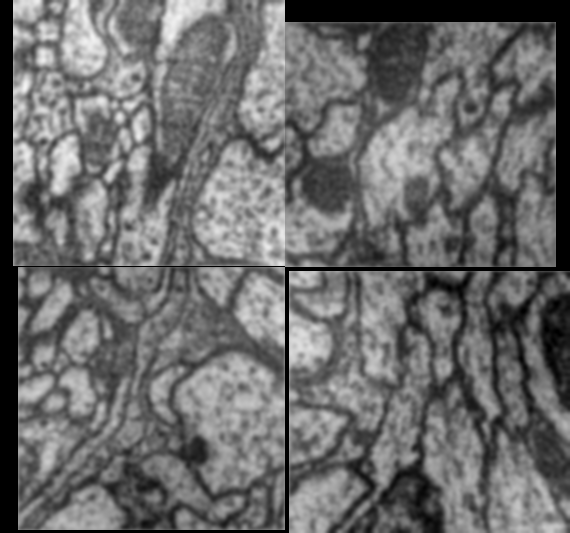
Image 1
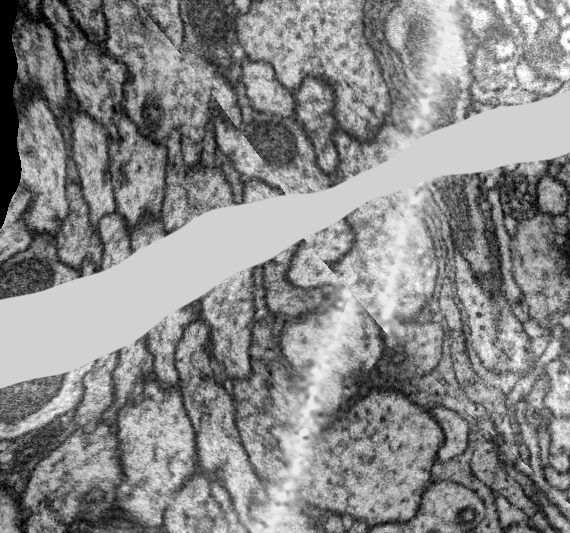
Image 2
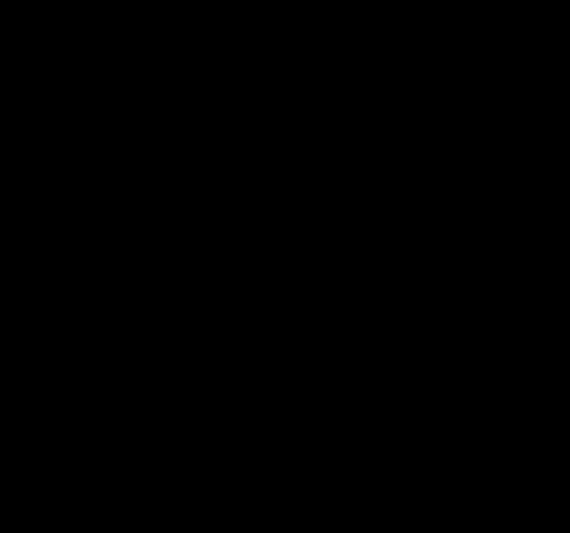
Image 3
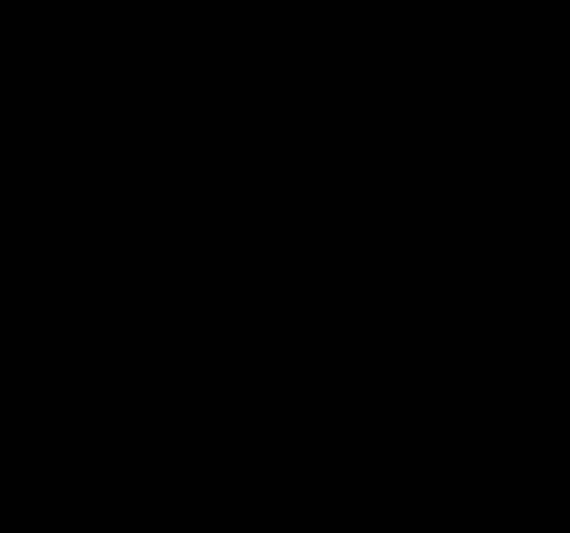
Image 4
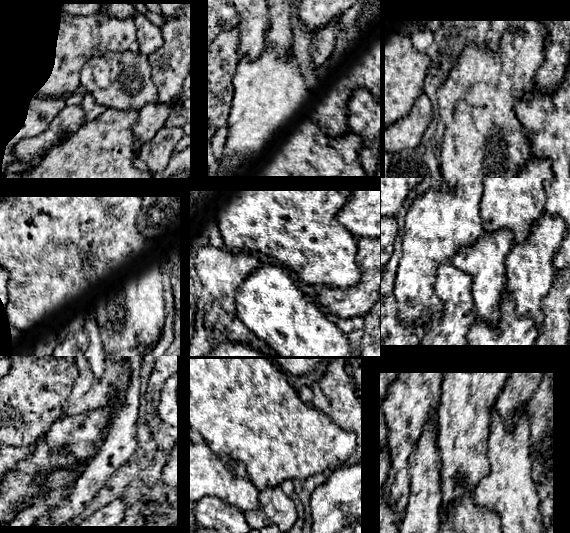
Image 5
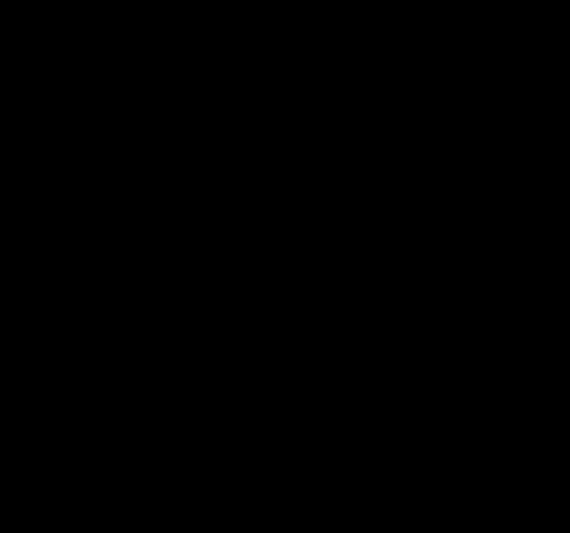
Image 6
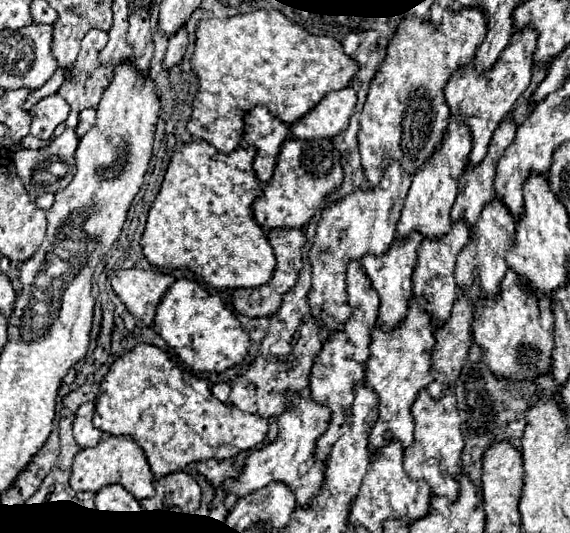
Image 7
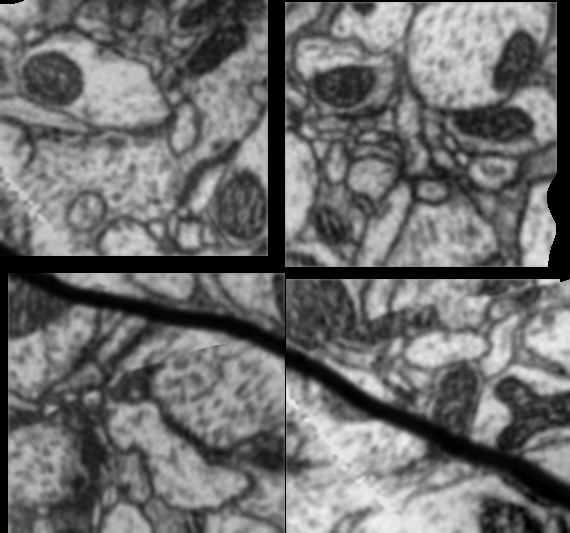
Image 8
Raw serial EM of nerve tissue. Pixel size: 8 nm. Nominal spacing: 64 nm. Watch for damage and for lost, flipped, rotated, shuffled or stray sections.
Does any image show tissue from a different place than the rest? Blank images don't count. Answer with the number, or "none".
8

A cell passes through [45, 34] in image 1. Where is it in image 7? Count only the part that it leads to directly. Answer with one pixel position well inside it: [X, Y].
[42, 13]

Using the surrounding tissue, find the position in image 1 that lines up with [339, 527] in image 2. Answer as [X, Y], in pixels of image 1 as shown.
[276, 483]

